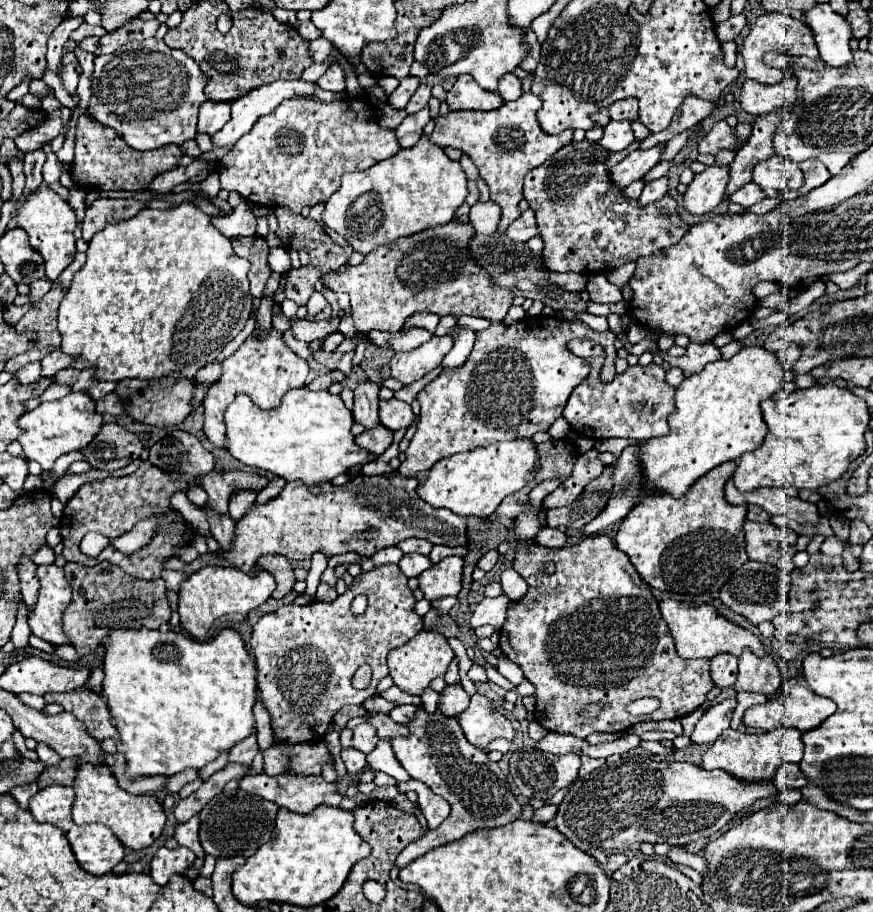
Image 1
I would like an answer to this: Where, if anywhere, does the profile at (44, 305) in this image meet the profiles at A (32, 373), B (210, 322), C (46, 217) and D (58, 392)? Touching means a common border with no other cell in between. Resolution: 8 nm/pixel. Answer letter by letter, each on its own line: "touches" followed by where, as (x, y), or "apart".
A: touches (26, 364)
B: touches (63, 298)
C: touches (65, 268)
D: apart

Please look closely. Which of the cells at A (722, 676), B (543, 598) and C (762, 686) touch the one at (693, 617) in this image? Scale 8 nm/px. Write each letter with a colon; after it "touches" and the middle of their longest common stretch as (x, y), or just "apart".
A: touches (724, 653)
B: touches (674, 640)
C: touches (751, 652)

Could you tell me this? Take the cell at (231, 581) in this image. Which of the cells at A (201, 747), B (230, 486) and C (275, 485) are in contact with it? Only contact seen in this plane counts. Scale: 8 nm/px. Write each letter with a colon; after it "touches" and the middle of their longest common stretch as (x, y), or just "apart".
A: touches (207, 639)
B: apart
C: apart

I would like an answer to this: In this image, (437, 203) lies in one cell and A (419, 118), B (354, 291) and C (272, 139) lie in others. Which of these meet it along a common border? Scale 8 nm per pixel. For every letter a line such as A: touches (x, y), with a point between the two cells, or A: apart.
A: touches (414, 144)
B: touches (409, 234)
C: touches (359, 171)

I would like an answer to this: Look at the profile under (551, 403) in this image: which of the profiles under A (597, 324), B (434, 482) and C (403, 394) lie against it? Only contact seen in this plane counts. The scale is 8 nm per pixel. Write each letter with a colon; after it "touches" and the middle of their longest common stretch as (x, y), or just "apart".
A: touches (589, 326)
B: touches (478, 446)
C: touches (429, 382)

